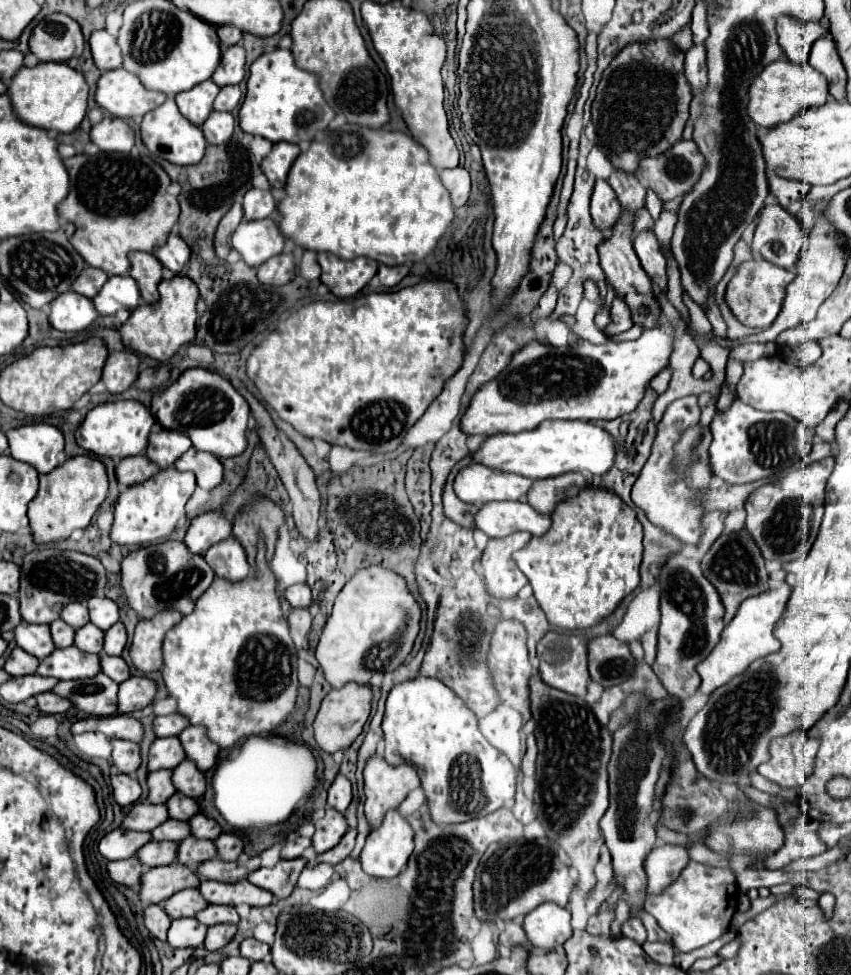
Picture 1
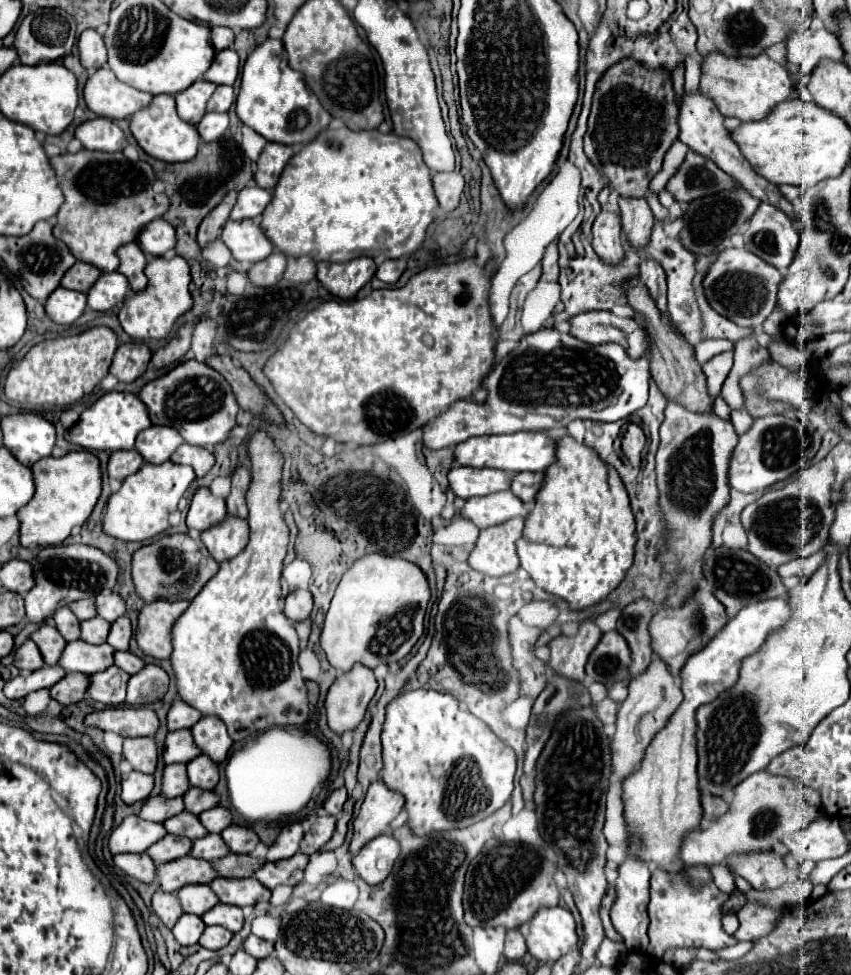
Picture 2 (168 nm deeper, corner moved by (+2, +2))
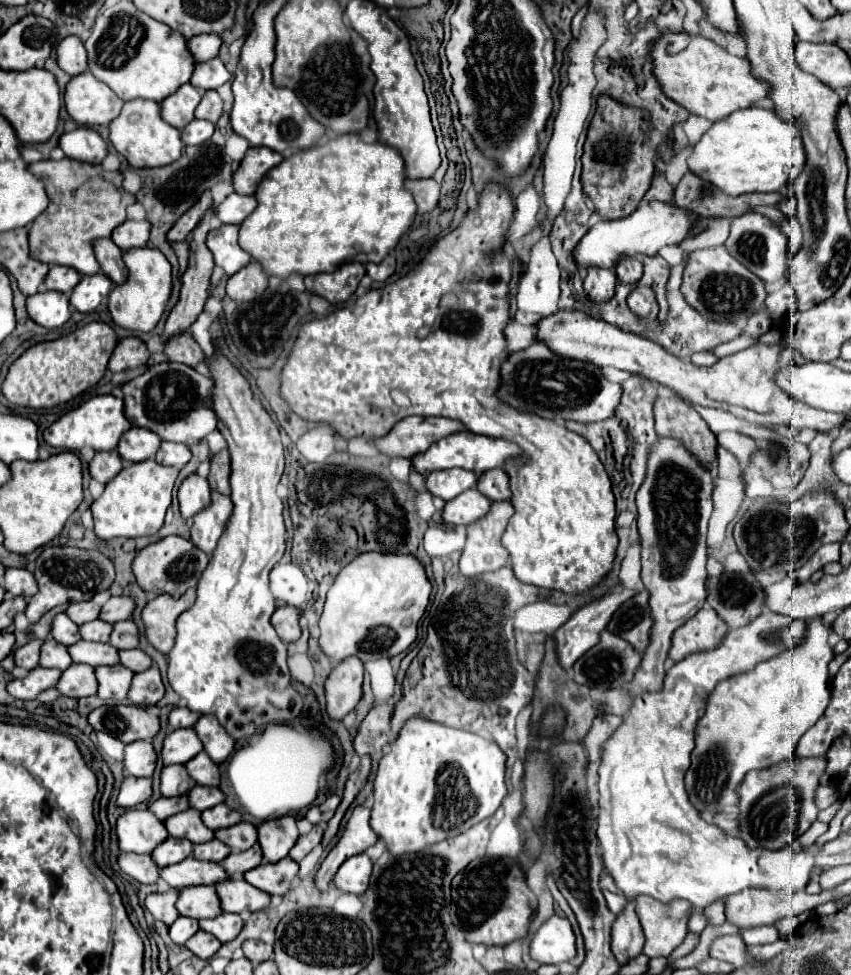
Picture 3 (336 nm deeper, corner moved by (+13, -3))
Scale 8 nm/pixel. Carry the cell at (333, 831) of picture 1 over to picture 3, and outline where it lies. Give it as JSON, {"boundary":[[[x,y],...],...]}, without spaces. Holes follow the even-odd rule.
{"boundary":[[[317,824],[317,826],[313,826],[313,830],[311,830],[309,834],[299,836],[299,840],[297,840],[295,846],[291,848],[289,856],[291,856],[295,862],[299,862],[303,856],[307,856],[307,854],[321,842],[321,838],[323,838],[323,828]]]}

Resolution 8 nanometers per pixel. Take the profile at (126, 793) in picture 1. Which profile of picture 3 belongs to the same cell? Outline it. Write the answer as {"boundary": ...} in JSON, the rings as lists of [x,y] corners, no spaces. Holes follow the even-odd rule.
{"boundary":[[[127,776],[121,782],[119,796],[117,796],[117,806],[121,808],[133,808],[141,802],[147,802],[151,796],[151,778],[135,778]]]}

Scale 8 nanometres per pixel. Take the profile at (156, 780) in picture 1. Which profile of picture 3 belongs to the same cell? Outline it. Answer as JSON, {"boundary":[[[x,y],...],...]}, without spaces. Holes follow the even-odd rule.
{"boundary":[[[165,766],[161,770],[161,796],[183,796],[193,786],[195,782],[185,774],[185,766]]]}

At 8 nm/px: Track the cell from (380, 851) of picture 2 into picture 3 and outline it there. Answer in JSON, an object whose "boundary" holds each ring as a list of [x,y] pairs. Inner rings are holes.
{"boundary":[[[363,852],[349,858],[335,874],[335,886],[343,892],[363,894],[369,886],[369,878],[373,872],[373,860]]]}

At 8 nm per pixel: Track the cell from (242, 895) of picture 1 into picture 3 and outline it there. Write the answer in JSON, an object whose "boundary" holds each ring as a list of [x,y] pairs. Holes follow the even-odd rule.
{"boundary":[[[223,880],[215,884],[223,912],[257,912],[269,906],[271,896],[245,880]]]}

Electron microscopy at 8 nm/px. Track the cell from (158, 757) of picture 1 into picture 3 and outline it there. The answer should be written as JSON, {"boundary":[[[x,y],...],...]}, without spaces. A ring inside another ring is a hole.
{"boundary":[[[181,728],[181,730],[173,730],[171,734],[167,734],[167,738],[163,742],[163,750],[161,750],[161,760],[165,766],[185,764],[193,756],[197,756],[201,750],[203,750],[203,744],[197,738],[195,730]]]}

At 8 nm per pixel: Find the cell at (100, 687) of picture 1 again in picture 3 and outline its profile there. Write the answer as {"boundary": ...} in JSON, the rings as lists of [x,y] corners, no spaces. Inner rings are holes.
{"boundary":[[[121,664],[99,666],[95,670],[95,678],[97,678],[97,684],[99,684],[97,696],[101,700],[123,702],[127,698],[127,690],[129,690],[133,672],[125,670],[125,666],[121,666]]]}

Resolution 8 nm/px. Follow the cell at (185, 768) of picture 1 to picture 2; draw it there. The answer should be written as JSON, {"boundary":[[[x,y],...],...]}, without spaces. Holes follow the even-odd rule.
{"boundary":[[[198,755],[188,763],[188,779],[192,787],[200,789],[214,789],[220,775],[218,775],[218,763],[214,763],[208,755]]]}

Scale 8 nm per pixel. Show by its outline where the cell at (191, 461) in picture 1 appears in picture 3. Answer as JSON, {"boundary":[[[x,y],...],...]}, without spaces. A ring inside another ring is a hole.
{"boundary":[[[163,442],[161,450],[157,452],[155,460],[163,466],[175,466],[183,468],[191,460],[191,450],[185,444],[173,444],[173,442]]]}

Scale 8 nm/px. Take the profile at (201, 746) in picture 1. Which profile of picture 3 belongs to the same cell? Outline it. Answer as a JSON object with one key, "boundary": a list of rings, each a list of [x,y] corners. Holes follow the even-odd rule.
{"boundary":[[[201,716],[193,726],[193,730],[203,742],[203,750],[217,764],[221,764],[235,748],[235,742],[225,734],[225,730],[221,730],[221,724],[213,716]]]}

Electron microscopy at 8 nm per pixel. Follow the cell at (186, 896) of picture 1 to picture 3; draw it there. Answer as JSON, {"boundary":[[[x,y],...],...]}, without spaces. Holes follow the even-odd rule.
{"boundary":[[[195,886],[195,888],[181,890],[177,900],[177,910],[181,916],[195,918],[195,920],[213,918],[221,914],[213,886]]]}

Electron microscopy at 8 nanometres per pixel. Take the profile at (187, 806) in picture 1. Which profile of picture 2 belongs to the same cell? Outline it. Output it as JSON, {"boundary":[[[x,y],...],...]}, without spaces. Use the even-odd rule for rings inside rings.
{"boundary":[[[190,787],[190,789],[184,793],[186,811],[190,811],[190,813],[194,813],[194,815],[200,815],[202,811],[216,807],[218,801],[220,801],[220,797],[218,797],[218,793],[214,793],[214,791],[204,791],[204,789]]]}

